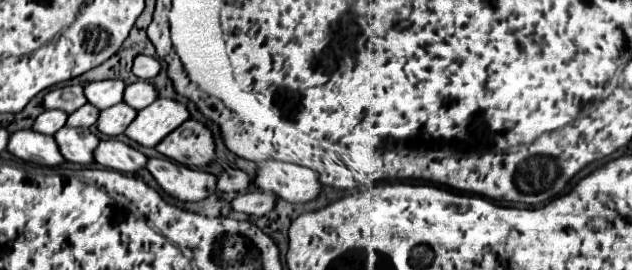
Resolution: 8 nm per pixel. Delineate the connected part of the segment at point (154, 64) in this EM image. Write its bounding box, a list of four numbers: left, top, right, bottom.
[133,55,161,79]

